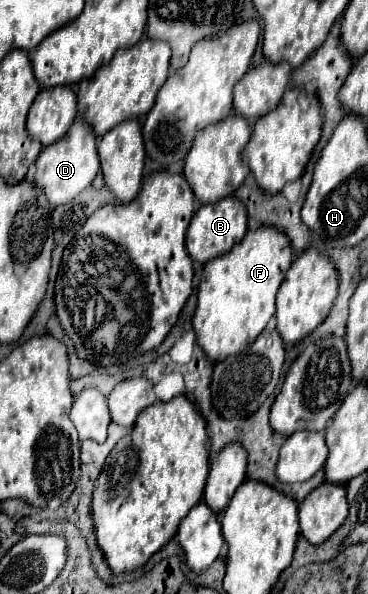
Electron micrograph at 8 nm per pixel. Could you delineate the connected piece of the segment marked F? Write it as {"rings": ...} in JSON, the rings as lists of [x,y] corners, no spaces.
{"rings":[[[273,227],[247,231],[245,239],[233,247],[233,251],[205,263],[193,313],[193,329],[199,347],[211,361],[225,359],[255,343],[257,335],[275,313],[275,295],[289,267],[289,239]]]}

